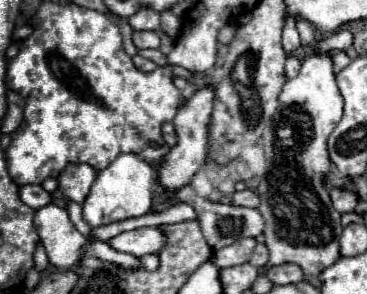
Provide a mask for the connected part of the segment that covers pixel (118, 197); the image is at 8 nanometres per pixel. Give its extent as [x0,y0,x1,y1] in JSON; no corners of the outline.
[82,154,156,228]

